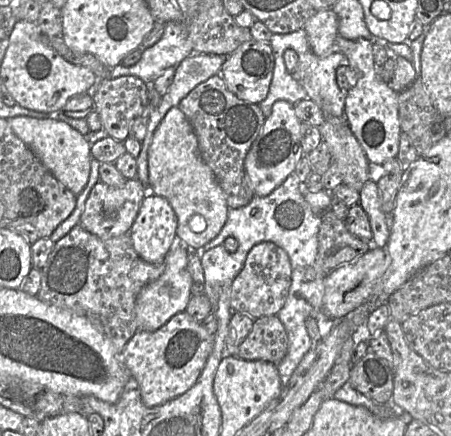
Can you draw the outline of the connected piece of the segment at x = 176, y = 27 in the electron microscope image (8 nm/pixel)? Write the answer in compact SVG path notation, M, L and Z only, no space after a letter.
M167 22L162 38L146 48L136 64L127 67L120 63L110 69L109 77L135 76L145 84L152 84L166 69L176 67L193 53L186 26L180 22Z

